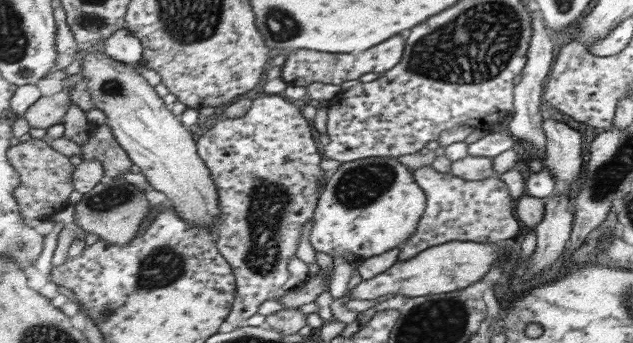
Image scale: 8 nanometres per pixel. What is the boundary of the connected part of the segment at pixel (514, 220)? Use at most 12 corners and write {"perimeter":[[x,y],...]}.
{"perimeter":[[433,166],[413,176],[427,207],[397,261],[451,241],[514,238],[510,187]]}

